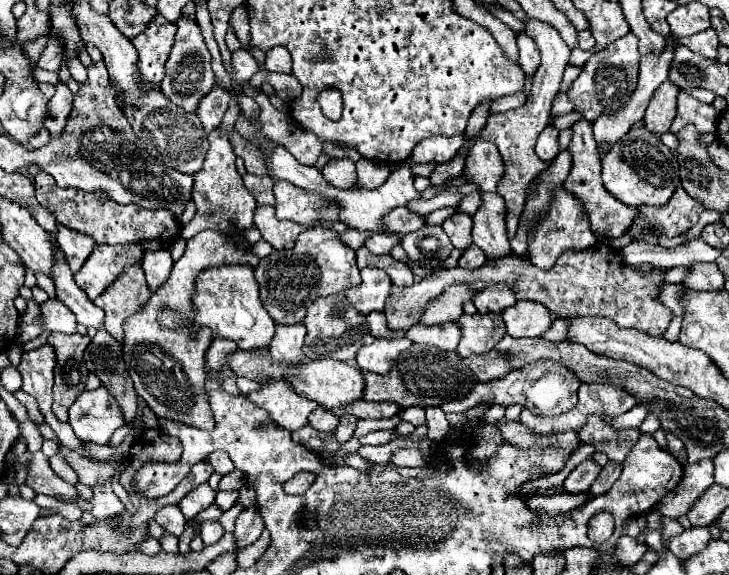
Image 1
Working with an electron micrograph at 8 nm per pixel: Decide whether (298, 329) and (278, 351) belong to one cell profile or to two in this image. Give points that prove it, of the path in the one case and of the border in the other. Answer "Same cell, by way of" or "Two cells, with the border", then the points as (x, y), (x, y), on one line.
Same cell, by way of (289, 339)

